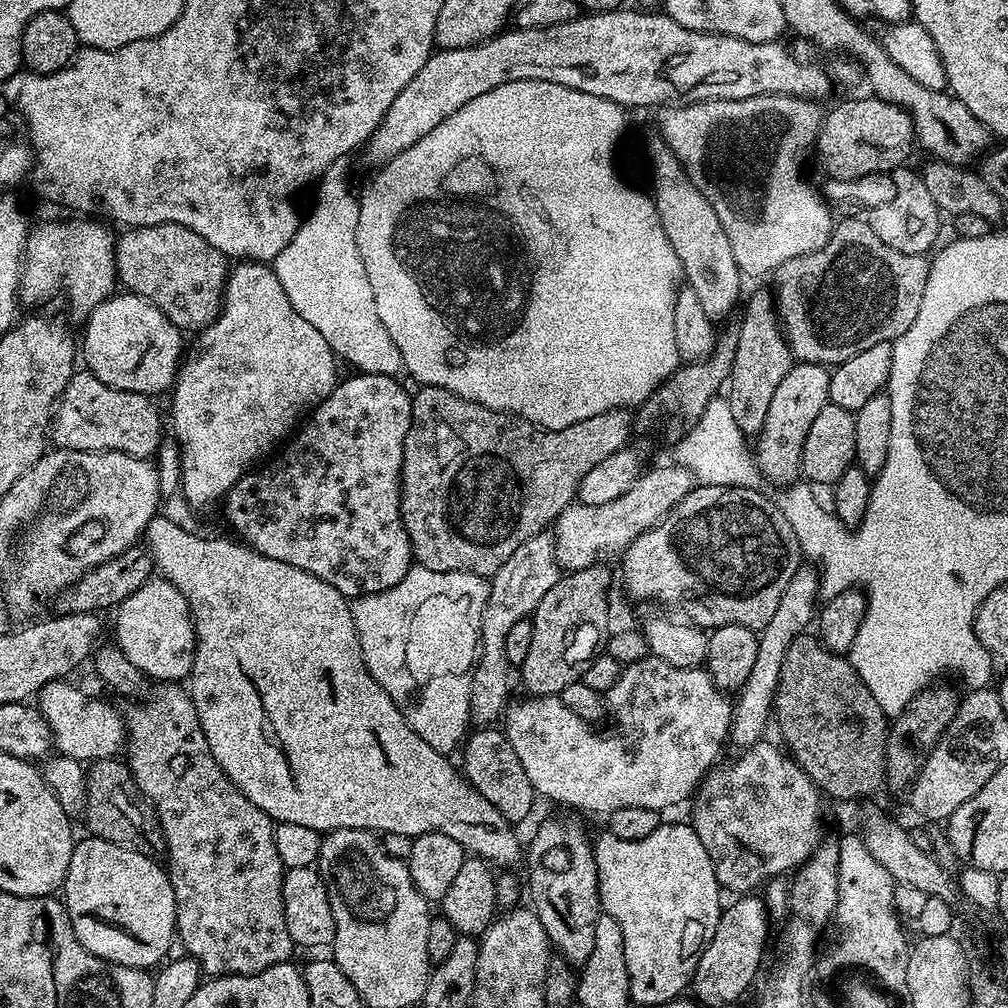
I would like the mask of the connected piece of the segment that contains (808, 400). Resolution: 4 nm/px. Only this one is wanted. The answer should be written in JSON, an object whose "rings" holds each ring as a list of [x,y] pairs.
{"rings":[[[796,362],[793,363],[790,374],[782,378],[778,390],[774,390],[770,410],[766,410],[766,422],[758,433],[758,439],[755,441],[757,444],[754,444],[756,465],[760,467],[760,475],[767,483],[769,480],[772,484],[788,486],[801,475],[802,446],[818,410],[830,403],[828,395],[831,377],[831,371],[823,364]]]}

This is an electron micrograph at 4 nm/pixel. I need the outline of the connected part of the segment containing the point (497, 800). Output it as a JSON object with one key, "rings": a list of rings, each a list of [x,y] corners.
{"rings":[[[480,726],[475,731],[462,744],[462,753],[464,752],[462,775],[474,786],[474,790],[478,790],[478,794],[482,794],[482,798],[486,798],[486,802],[490,802],[490,806],[494,806],[494,810],[498,810],[498,814],[502,814],[502,818],[506,818],[513,826],[519,825],[519,820],[526,819],[531,814],[532,807],[538,803],[534,786],[530,786],[530,778],[526,778],[526,770],[522,770],[522,762],[518,762],[518,754],[514,754],[514,746],[510,746],[507,736],[499,727]]]}

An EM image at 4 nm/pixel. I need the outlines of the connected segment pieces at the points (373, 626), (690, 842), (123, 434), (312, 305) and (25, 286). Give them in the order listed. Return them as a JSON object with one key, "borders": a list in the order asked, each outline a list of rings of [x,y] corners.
{"borders":[[[[416,564],[408,569],[402,582],[398,582],[396,586],[390,586],[390,590],[382,590],[369,596],[357,596],[351,601],[354,630],[358,630],[358,642],[362,650],[362,658],[366,662],[368,672],[374,678],[374,682],[378,682],[378,686],[382,686],[382,690],[386,690],[386,694],[390,694],[390,698],[396,703],[398,710],[414,730],[414,734],[418,734],[418,738],[422,738],[422,742],[430,742],[430,746],[434,746],[434,750],[445,754],[452,754],[455,748],[457,751],[461,747],[470,728],[472,715],[470,682],[472,681],[472,669],[476,657],[480,655],[480,623],[482,622],[482,610],[486,606],[486,598],[488,597],[488,585],[489,581],[483,576],[475,576],[469,572],[435,572],[426,566]]],[[[662,822],[654,830],[654,834],[642,838],[638,842],[626,842],[614,838],[614,834],[609,831],[603,833],[604,836],[595,837],[592,853],[594,854],[594,862],[598,870],[598,894],[600,895],[600,906],[603,915],[614,918],[614,922],[618,922],[618,926],[622,929],[622,942],[624,943],[624,953],[626,954],[626,970],[630,978],[630,1000],[633,1005],[636,1004],[656,1004],[663,1006],[666,1002],[683,997],[686,989],[691,985],[692,975],[698,966],[698,958],[706,950],[706,946],[714,938],[714,930],[718,930],[718,922],[722,911],[722,903],[720,904],[720,895],[722,889],[718,878],[716,877],[716,867],[710,858],[710,854],[706,854],[706,846],[702,846],[702,838],[698,838],[698,834],[692,829],[691,823],[684,824],[668,824]]],[[[80,370],[73,371],[70,382],[64,388],[63,397],[54,409],[50,425],[51,439],[54,441],[54,444],[56,440],[55,447],[57,449],[69,448],[70,450],[78,450],[79,452],[125,452],[131,456],[155,457],[155,452],[160,448],[160,412],[152,403],[154,403],[153,397],[143,396],[141,392],[127,392],[126,390],[118,390],[117,388],[106,386],[106,382],[99,380],[93,372],[87,370],[81,370],[81,372]]],[[[347,159],[335,160],[320,176],[315,185],[316,197],[312,200],[312,209],[300,221],[300,228],[290,238],[290,246],[282,250],[274,261],[274,271],[278,282],[282,282],[282,290],[286,290],[286,298],[290,298],[290,306],[326,338],[332,352],[341,361],[353,364],[357,373],[369,372],[383,376],[396,376],[401,371],[398,346],[394,346],[394,338],[382,326],[382,318],[378,318],[378,306],[374,302],[374,290],[370,290],[370,278],[366,278],[366,266],[362,266],[362,258],[358,254],[356,227],[358,226],[358,210],[360,209],[354,192],[348,189]]],[[[96,218],[72,219],[76,220],[48,220],[29,231],[20,269],[18,300],[21,305],[40,304],[55,292],[64,292],[73,314],[86,318],[117,291],[116,236],[111,232],[113,229]]]]}

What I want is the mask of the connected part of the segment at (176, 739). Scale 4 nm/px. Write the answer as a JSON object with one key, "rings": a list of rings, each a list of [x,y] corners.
{"rings":[[[164,682],[151,692],[143,702],[136,702],[129,712],[126,712],[126,763],[132,772],[132,777],[140,788],[144,799],[154,809],[160,825],[164,831],[164,842],[166,845],[166,871],[176,899],[176,930],[178,940],[184,943],[183,950],[189,957],[197,960],[201,969],[209,977],[214,976],[253,976],[262,970],[266,970],[275,964],[287,964],[293,959],[294,945],[290,938],[290,930],[286,930],[286,914],[282,906],[282,882],[284,881],[285,866],[276,849],[276,829],[274,821],[254,806],[246,794],[242,794],[234,786],[234,782],[214,762],[214,754],[210,754],[210,746],[206,742],[206,734],[202,734],[202,726],[198,722],[198,714],[192,705],[191,695],[180,689],[181,685],[176,682]]]}

